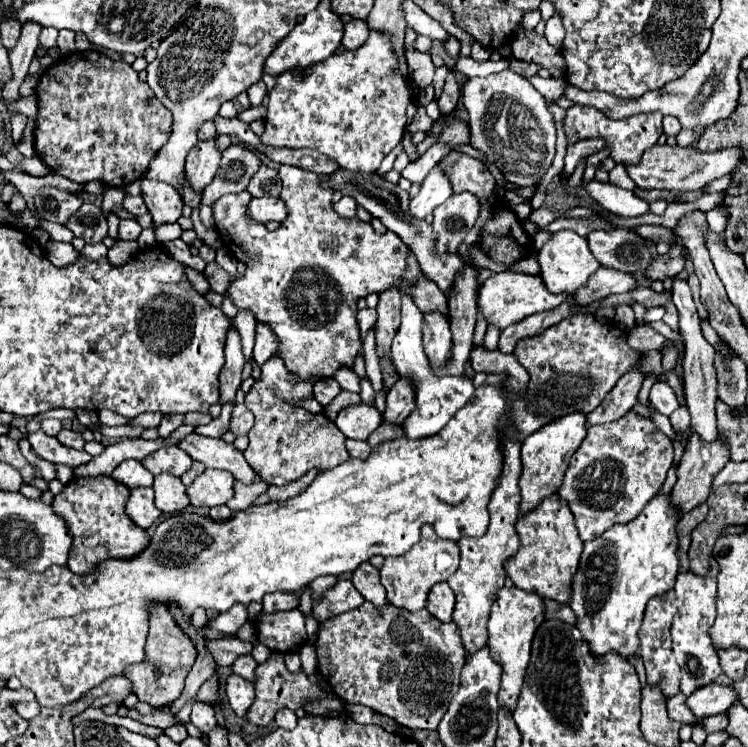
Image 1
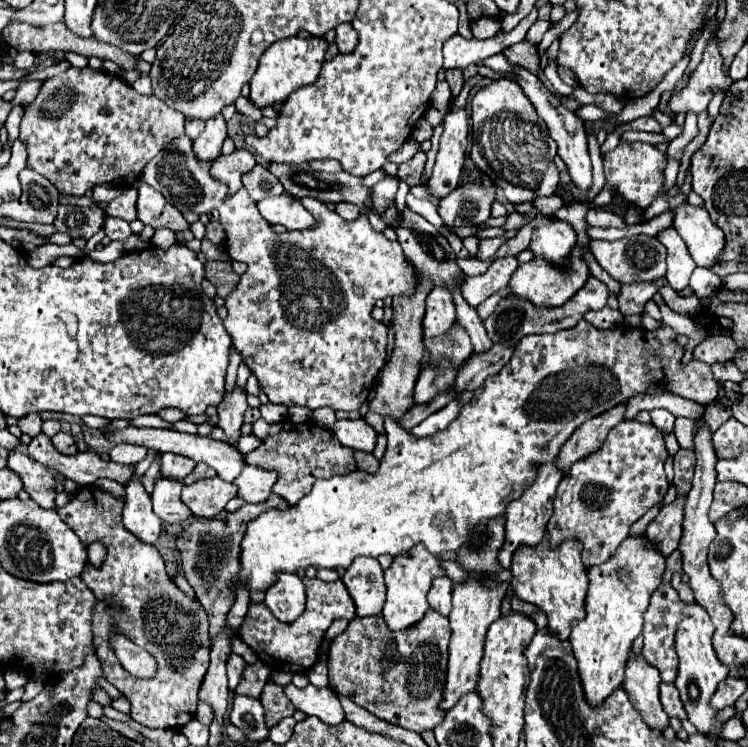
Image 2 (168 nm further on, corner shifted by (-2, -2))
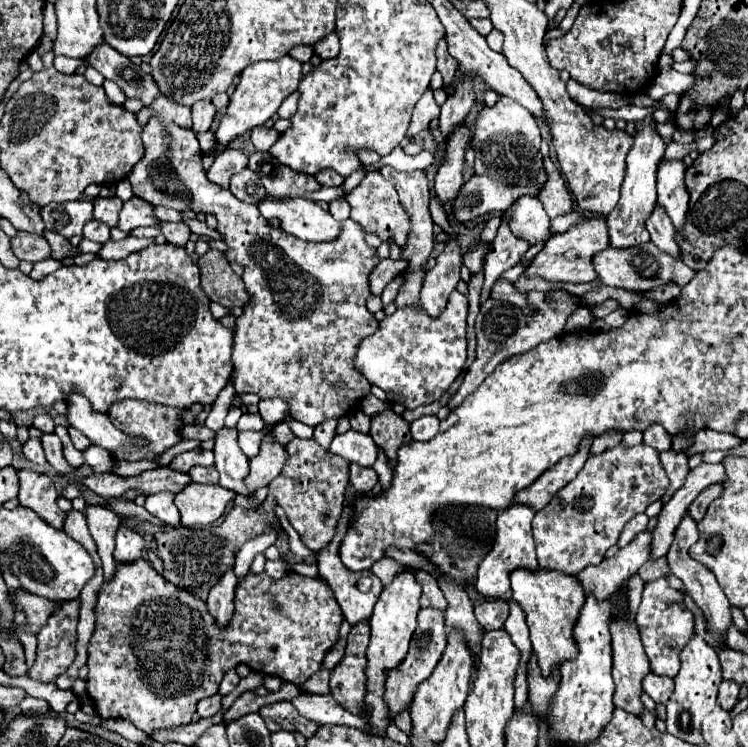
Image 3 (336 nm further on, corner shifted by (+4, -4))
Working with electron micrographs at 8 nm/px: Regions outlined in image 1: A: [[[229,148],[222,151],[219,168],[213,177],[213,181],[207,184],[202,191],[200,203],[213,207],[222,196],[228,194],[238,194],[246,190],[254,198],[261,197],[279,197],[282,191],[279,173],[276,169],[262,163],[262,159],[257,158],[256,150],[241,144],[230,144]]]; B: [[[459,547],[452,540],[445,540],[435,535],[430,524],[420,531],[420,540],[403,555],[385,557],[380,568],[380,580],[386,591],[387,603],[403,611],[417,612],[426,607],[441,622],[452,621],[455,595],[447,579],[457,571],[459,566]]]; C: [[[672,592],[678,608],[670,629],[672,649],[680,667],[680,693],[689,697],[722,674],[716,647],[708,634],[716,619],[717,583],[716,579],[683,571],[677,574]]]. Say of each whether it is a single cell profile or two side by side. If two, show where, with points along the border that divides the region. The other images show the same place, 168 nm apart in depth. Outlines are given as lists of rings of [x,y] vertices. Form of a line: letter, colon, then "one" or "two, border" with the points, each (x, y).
A: two, border (261, 162), (250, 177), (246, 189)
B: two, border (446, 581), (438, 581), (430, 588), (426, 599), (426, 606)
C: one

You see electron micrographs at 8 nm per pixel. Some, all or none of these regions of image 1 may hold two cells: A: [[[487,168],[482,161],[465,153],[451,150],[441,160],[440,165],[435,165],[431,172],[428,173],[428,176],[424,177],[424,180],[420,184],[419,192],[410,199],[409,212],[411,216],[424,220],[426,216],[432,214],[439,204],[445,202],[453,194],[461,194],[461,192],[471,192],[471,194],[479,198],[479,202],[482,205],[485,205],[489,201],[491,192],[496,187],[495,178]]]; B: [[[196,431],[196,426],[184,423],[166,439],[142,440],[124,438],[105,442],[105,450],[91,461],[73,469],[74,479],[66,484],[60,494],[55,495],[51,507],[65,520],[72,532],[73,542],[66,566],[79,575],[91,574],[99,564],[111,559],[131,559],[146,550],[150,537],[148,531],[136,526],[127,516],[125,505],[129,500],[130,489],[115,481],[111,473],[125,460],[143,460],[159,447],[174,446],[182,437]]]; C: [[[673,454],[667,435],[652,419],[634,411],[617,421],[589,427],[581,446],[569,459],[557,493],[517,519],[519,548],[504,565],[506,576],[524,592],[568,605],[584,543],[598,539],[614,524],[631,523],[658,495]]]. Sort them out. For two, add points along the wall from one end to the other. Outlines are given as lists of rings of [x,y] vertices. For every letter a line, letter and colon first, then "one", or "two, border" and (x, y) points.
A: two, border (440, 164), (451, 184), (453, 193)
B: two, border (110, 476), (92, 476), (74, 477)
C: two, border (557, 493), (558, 497), (571, 512), (578, 537), (583, 543)

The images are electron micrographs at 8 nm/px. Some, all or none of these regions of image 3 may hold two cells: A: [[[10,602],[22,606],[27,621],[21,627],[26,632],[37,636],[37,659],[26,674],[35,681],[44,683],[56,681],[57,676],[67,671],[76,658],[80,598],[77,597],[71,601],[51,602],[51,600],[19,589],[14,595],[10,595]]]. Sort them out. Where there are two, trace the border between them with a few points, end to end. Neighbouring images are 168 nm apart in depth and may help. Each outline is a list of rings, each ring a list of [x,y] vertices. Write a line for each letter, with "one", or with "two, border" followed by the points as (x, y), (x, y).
A: two, border (62, 601), (47, 618), (35, 634)

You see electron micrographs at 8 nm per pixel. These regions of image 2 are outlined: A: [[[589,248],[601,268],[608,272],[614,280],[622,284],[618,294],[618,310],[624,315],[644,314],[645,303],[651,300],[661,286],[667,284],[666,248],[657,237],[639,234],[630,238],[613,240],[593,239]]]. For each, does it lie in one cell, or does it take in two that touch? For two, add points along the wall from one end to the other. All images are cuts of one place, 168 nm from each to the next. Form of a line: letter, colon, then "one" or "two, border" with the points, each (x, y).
A: two, border (665, 277), (661, 276), (655, 280), (631, 282), (622, 285)

